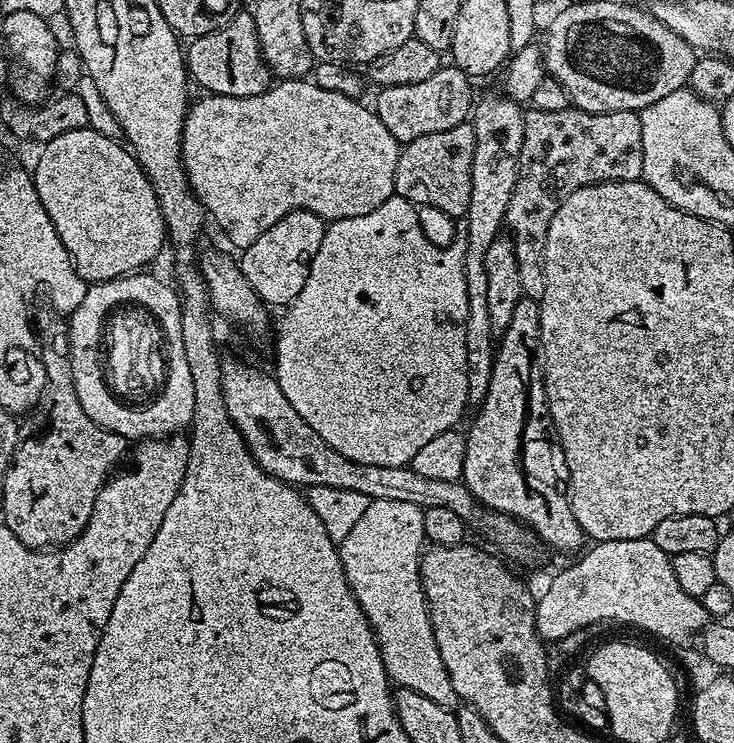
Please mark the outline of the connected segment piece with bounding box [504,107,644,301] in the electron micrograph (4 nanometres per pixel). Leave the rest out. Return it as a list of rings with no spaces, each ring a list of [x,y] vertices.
[[[529,107],[524,114],[522,154],[514,194],[504,215],[514,242],[522,290],[530,300],[540,300],[546,290],[544,247],[550,218],[574,190],[611,180],[630,182],[643,177],[642,122],[634,112],[587,112],[581,108],[540,110]]]

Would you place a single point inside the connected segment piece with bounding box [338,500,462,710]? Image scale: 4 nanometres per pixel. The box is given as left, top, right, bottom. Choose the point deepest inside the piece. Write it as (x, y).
(381, 557)

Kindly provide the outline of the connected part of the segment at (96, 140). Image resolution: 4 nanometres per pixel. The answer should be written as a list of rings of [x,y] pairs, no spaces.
[[[89,126],[78,130],[70,130],[66,134],[58,134],[58,138],[47,141],[41,147],[44,149],[41,150],[40,157],[36,160],[36,168],[33,167],[31,173],[32,181],[34,181],[38,190],[38,198],[42,198],[42,206],[46,206],[46,214],[50,214],[50,222],[54,222],[54,230],[58,230],[58,238],[62,238],[62,246],[66,246],[78,274],[83,280],[101,284],[119,276],[127,276],[129,272],[139,272],[147,269],[149,267],[148,263],[163,250],[164,244],[166,248],[166,233],[164,231],[164,215],[158,206],[158,198],[154,194],[148,175],[142,171],[136,157],[119,139],[117,139],[118,141],[111,140],[106,133],[95,132],[94,128]]]

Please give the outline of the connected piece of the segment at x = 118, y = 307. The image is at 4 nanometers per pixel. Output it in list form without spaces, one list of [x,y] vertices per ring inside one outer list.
[[[116,300],[115,306],[105,309],[100,318],[100,328],[97,329],[96,367],[100,374],[100,384],[109,399],[119,407],[135,411],[147,411],[155,407],[167,393],[168,387],[168,346],[167,329],[162,325],[162,317],[155,313],[149,305],[143,305],[138,300]]]

